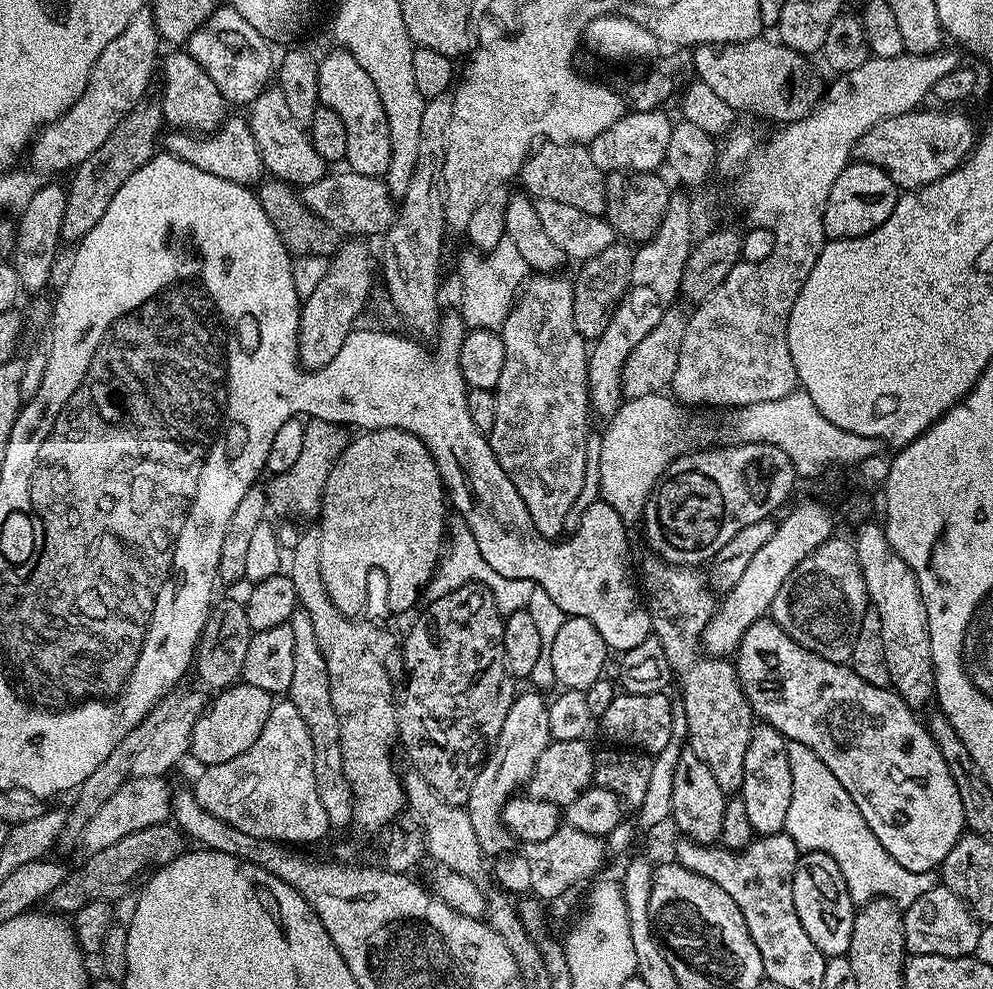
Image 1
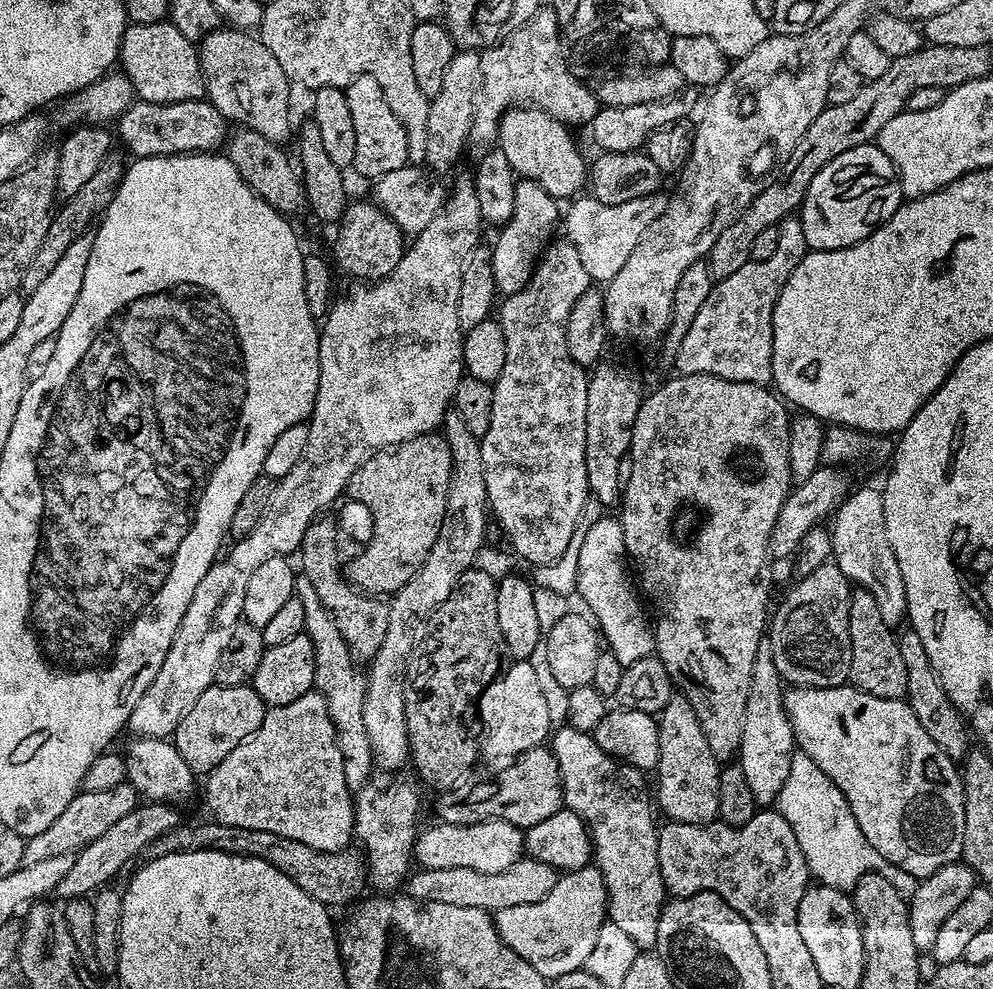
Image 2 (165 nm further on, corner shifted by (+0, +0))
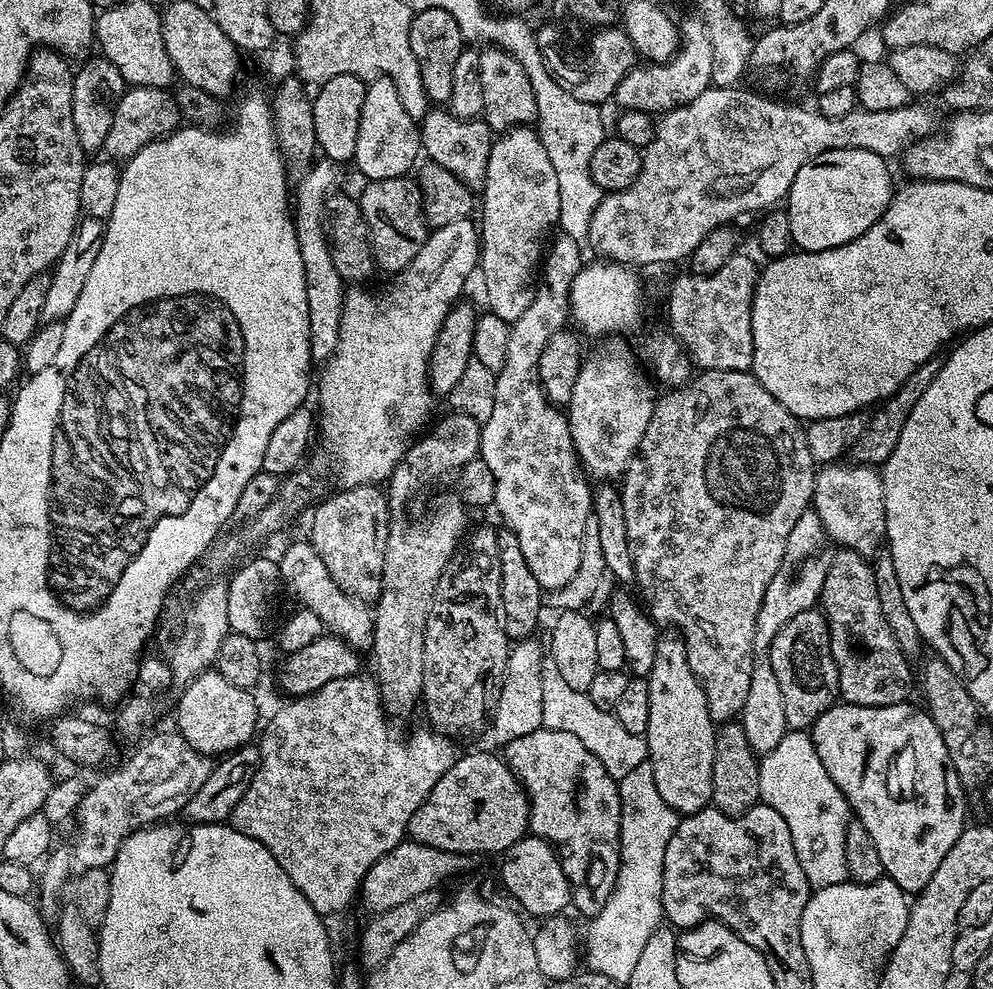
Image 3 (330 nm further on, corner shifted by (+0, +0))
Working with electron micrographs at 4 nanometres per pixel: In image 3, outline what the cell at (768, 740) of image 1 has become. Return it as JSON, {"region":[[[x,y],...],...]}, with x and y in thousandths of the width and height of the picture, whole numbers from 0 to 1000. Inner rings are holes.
{"region":[[[820,516],[810,518],[808,524],[800,528],[796,544],[792,544],[792,560],[788,560],[788,572],[783,572],[783,580],[779,580],[779,584],[775,584],[775,593],[771,593],[771,601],[763,617],[763,629],[759,633],[755,698],[751,701],[751,714],[747,714],[743,725],[747,738],[751,738],[751,750],[755,750],[762,762],[779,758],[779,754],[783,754],[783,750],[788,750],[796,738],[792,730],[792,718],[788,715],[788,698],[775,669],[779,641],[783,641],[783,637],[788,637],[796,625],[823,614],[828,588],[832,588],[832,576],[836,576],[839,557],[840,551],[828,532],[828,524],[824,524]]]}

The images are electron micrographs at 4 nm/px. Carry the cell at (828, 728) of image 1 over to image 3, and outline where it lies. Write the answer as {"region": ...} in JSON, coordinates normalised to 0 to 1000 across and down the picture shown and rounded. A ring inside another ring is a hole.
{"region":[[[843,710],[838,715],[833,716],[823,728],[818,731],[816,743],[820,750],[820,758],[824,758],[824,766],[828,766],[828,775],[832,775],[832,783],[840,787],[840,795],[848,799],[848,803],[854,809],[854,816],[857,824],[872,835],[877,849],[880,850],[880,859],[884,859],[884,868],[888,868],[890,886],[899,890],[903,896],[912,904],[925,904],[935,895],[937,888],[941,888],[941,880],[945,880],[949,868],[957,860],[957,855],[965,851],[965,847],[971,842],[973,830],[971,830],[971,805],[973,798],[967,793],[965,783],[957,770],[957,762],[953,762],[953,750],[949,750],[949,742],[945,734],[941,734],[939,725],[935,723],[930,715],[921,716],[918,710],[909,712],[897,712],[881,716],[880,714],[860,714]]]}

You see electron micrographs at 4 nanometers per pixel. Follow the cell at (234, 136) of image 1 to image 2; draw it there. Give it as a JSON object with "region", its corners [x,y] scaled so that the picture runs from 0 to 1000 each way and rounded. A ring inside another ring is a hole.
{"region":[[[207,99],[170,105],[138,100],[121,116],[115,133],[120,145],[121,142],[125,145],[130,159],[187,158],[195,154],[217,155],[225,151],[232,137],[232,125]]]}

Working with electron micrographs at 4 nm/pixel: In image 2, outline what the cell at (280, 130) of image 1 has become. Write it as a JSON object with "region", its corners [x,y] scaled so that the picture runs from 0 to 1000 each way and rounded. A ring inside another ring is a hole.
{"region":[[[223,26],[205,35],[200,41],[199,52],[207,100],[226,116],[227,121],[279,144],[286,144],[290,132],[292,138],[295,129],[290,112],[294,109],[296,89],[284,67],[280,67],[280,59],[268,51],[261,35]]]}

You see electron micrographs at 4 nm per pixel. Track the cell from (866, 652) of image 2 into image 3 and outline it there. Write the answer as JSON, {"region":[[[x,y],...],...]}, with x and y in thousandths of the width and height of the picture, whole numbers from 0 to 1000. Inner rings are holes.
{"region":[[[855,554],[839,557],[824,615],[834,631],[836,657],[844,677],[845,707],[852,712],[881,716],[911,711],[914,699],[920,696],[920,675],[914,672],[915,664],[908,661],[900,641],[896,641],[896,633],[892,633],[877,569]]]}

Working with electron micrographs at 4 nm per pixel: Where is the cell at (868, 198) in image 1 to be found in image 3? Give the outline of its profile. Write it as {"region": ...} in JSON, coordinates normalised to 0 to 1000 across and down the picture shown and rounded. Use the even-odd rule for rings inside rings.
{"region":[[[863,150],[836,152],[832,156],[824,156],[824,160],[816,160],[816,164],[812,164],[812,168],[808,168],[804,176],[800,176],[800,184],[792,199],[799,248],[811,255],[827,255],[848,249],[876,233],[876,229],[884,224],[884,220],[898,203],[900,185],[898,186],[898,178],[894,175],[894,166],[891,159]]]}

